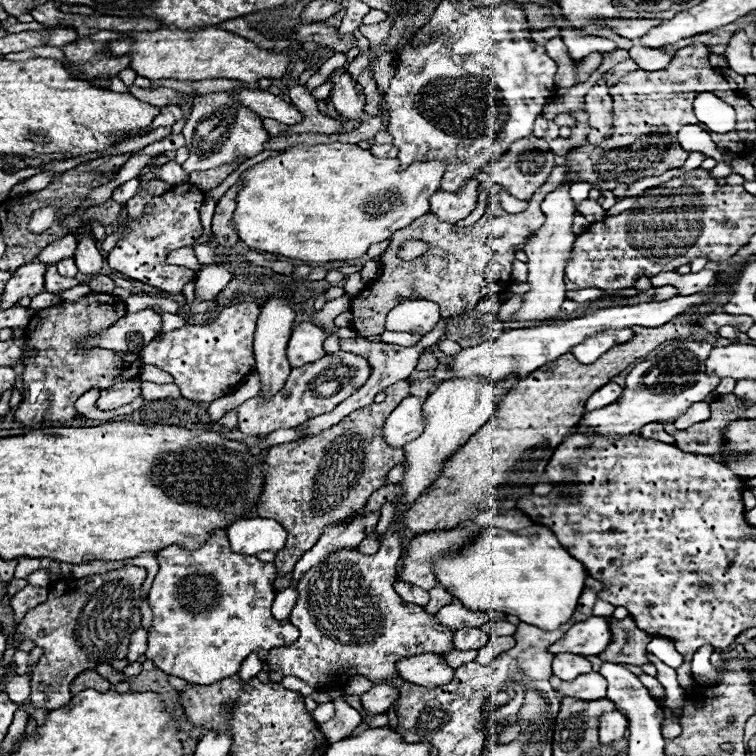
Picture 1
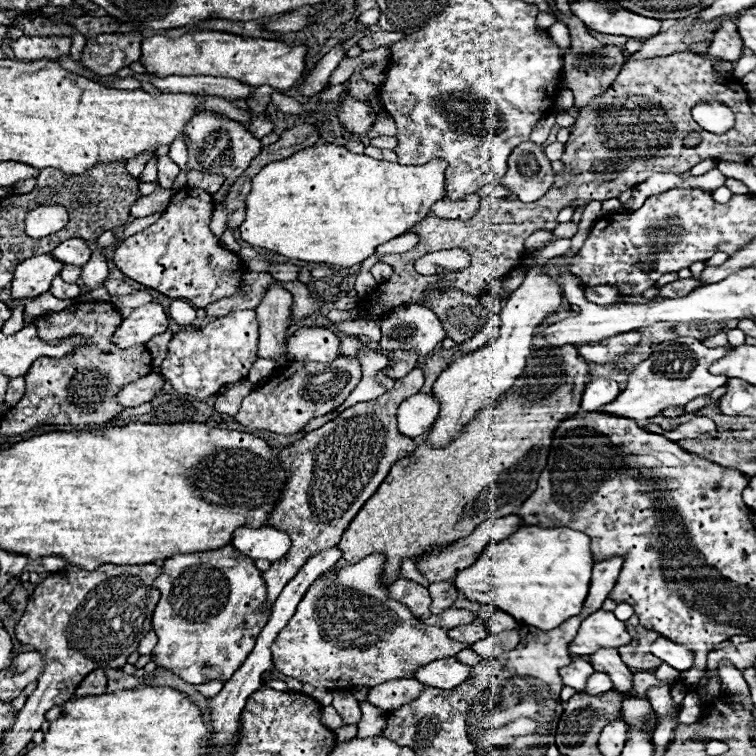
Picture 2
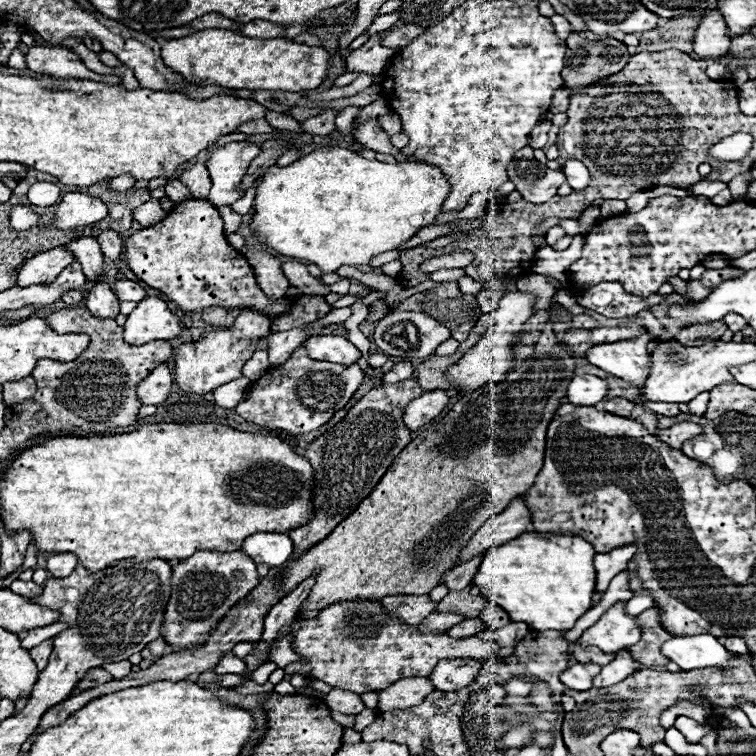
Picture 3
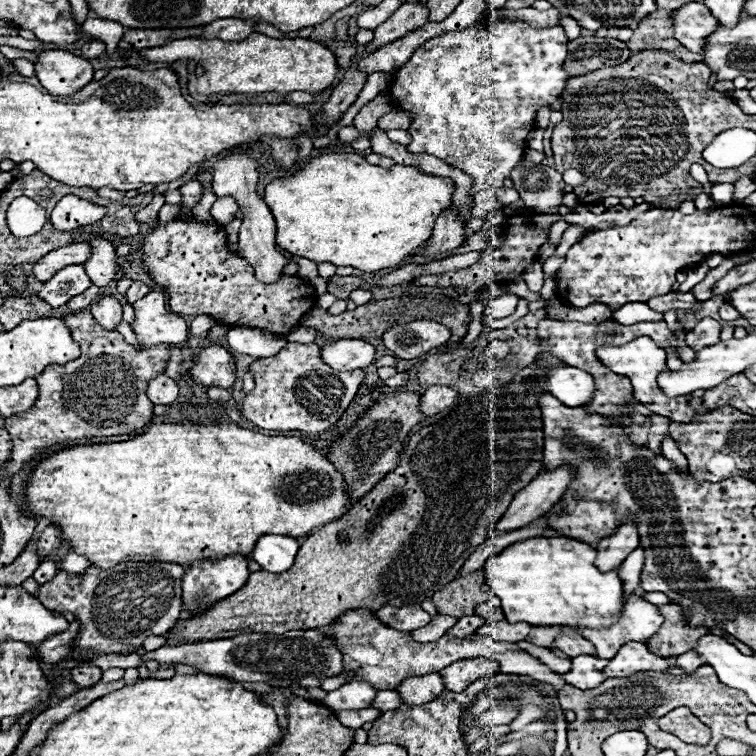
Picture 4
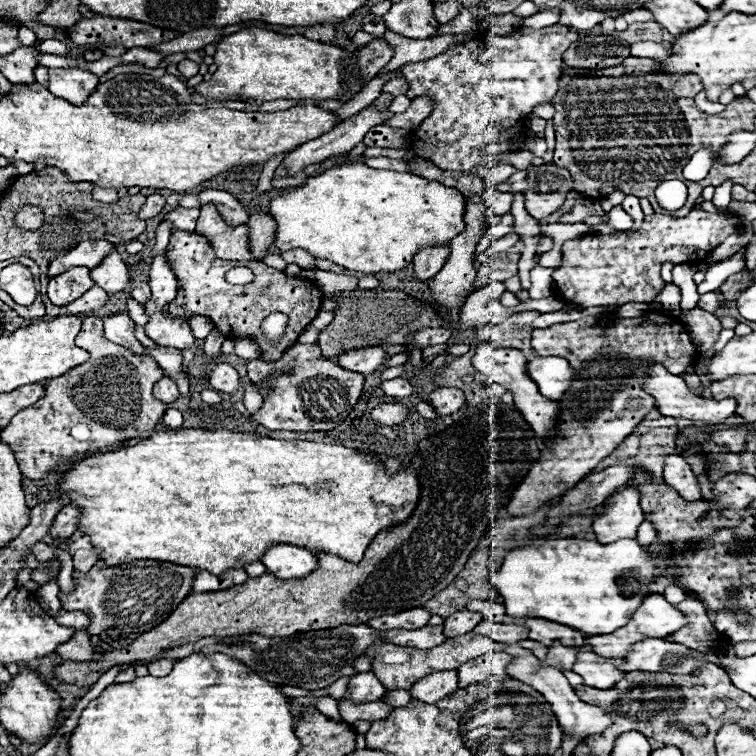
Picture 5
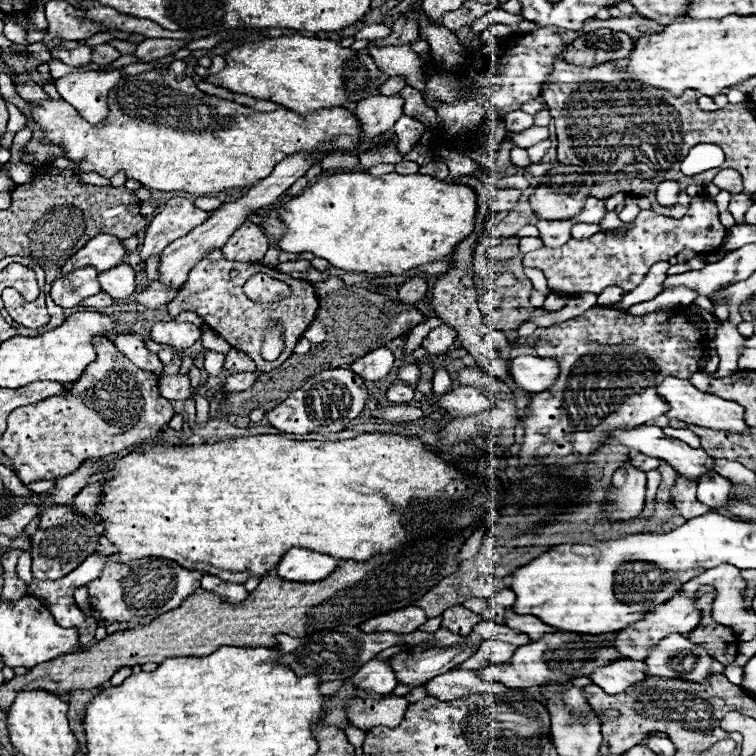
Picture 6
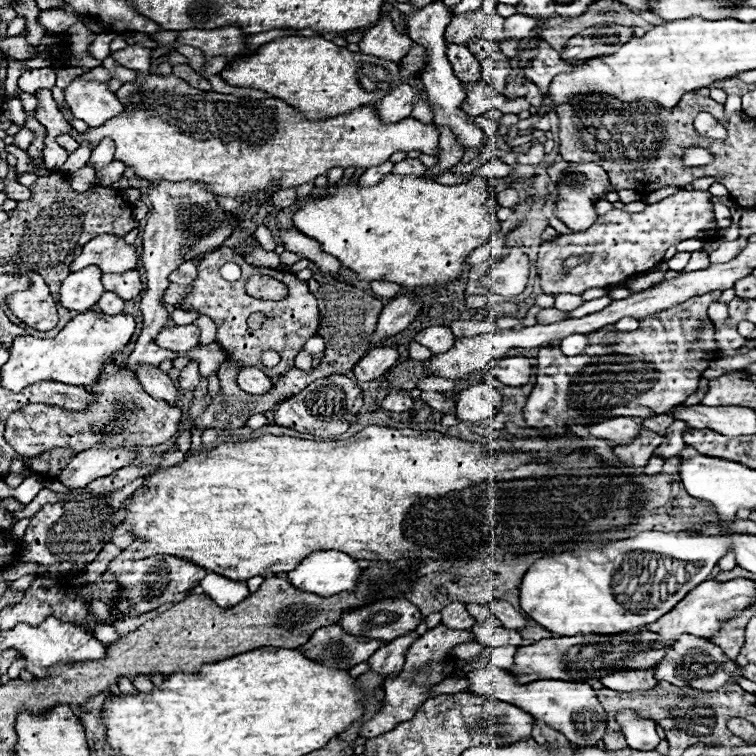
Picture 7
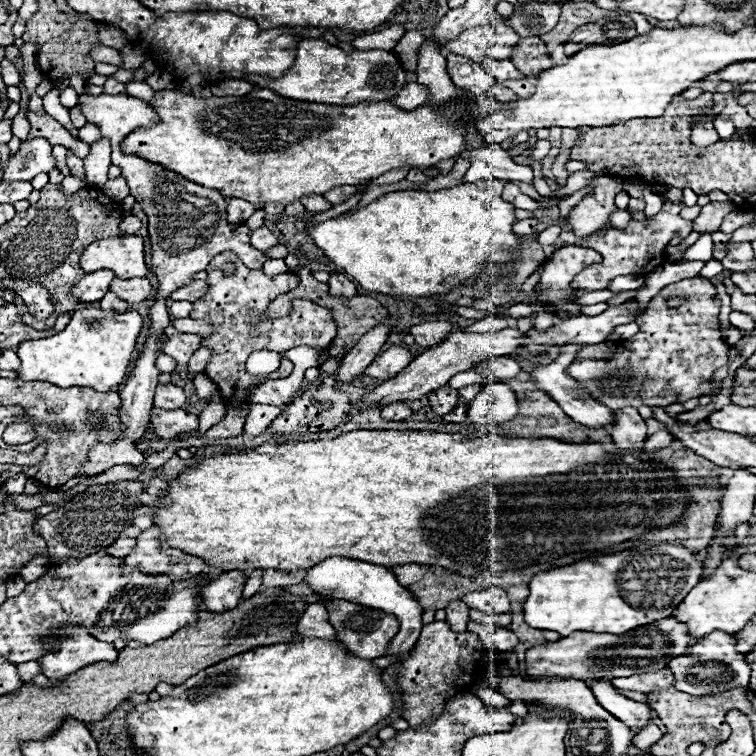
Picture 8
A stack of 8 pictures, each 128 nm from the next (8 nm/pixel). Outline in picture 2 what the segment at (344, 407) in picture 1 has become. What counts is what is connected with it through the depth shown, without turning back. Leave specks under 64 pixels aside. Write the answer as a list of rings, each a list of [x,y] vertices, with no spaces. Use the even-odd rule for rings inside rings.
[[[398,350],[398,352],[388,352],[388,358],[390,358],[390,362],[388,362],[388,366],[386,366],[386,374],[392,378],[392,380],[400,380],[400,378],[404,378],[408,372],[412,372],[414,368],[416,368],[416,364],[418,364],[418,356],[416,354],[412,354],[412,352],[402,352],[402,350]]]

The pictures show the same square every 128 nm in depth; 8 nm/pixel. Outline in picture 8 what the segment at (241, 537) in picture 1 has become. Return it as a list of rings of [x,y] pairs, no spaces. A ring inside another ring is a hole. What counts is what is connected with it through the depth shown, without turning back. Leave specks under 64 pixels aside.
[[[336,556],[336,558],[326,558],[324,562],[310,568],[308,574],[306,574],[306,582],[310,584],[312,590],[316,590],[318,594],[322,594],[326,598],[352,600],[360,606],[370,606],[370,608],[394,614],[400,620],[400,632],[393,638],[388,654],[398,654],[402,658],[416,644],[416,640],[420,636],[420,630],[422,630],[424,610],[420,608],[416,596],[408,588],[398,584],[396,574],[394,574],[392,568]]]

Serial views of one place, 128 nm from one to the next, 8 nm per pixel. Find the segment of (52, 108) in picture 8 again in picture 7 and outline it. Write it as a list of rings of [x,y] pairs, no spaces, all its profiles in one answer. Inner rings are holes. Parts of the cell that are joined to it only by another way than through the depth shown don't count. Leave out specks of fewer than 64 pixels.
[[[50,67],[27,70],[18,82],[20,90],[30,94],[33,94],[39,88],[51,90],[55,85],[56,73]]]

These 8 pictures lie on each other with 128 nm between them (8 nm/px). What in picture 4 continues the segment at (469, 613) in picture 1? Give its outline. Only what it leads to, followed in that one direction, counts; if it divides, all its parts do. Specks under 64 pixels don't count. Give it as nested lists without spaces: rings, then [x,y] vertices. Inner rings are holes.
[[[440,614],[440,616],[436,616],[436,618],[432,618],[432,622],[430,622],[428,626],[418,628],[416,632],[410,632],[410,636],[414,636],[416,642],[426,644],[426,642],[432,642],[432,640],[438,640],[440,636],[444,636],[444,632],[446,632],[448,628],[452,628],[456,622],[458,622],[458,618]]]

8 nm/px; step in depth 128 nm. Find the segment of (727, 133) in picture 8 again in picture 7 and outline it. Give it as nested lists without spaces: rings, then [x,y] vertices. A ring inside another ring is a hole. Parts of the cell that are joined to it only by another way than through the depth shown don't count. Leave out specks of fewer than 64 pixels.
[[[728,94],[728,100],[726,100],[726,104],[724,104],[724,116],[718,120],[718,124],[724,126],[724,124],[728,122],[728,118],[730,118],[732,114],[740,112],[740,110],[742,110],[742,108],[740,108],[740,96],[736,96],[736,94]]]

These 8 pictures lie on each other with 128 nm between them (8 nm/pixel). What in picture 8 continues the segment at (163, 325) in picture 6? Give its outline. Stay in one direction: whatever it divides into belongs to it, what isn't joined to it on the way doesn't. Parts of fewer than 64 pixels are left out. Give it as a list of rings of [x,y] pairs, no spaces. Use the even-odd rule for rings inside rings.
[[[174,334],[166,340],[164,352],[176,360],[178,372],[186,372],[188,360],[200,348],[200,342],[202,342],[202,338],[198,334]]]

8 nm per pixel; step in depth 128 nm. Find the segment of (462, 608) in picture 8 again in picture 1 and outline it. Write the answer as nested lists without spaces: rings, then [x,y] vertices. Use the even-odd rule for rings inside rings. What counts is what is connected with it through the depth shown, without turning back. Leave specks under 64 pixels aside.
[[[480,628],[454,630],[454,646],[458,650],[480,650],[488,642],[488,636]]]

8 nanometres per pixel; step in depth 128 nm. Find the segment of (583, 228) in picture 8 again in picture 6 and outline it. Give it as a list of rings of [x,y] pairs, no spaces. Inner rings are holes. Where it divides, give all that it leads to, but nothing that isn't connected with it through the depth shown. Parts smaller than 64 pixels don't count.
[[[592,174],[588,184],[576,184],[576,190],[554,190],[550,186],[540,186],[532,196],[530,204],[540,220],[570,220],[584,210],[590,188],[594,186]]]

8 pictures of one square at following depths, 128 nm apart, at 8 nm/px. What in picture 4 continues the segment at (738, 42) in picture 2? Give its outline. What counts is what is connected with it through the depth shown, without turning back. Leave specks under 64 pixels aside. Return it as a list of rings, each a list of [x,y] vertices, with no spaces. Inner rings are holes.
[[[688,2],[670,16],[674,20],[676,40],[680,40],[680,44],[692,52],[700,52],[704,48],[704,38],[718,26],[718,20],[702,2]]]

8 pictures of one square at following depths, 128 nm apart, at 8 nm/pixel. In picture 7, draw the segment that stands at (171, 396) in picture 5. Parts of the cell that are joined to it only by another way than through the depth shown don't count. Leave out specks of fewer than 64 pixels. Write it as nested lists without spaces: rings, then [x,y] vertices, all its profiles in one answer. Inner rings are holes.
[[[190,360],[186,368],[180,372],[180,388],[182,390],[194,390],[200,384],[200,374],[198,374],[198,362]]]

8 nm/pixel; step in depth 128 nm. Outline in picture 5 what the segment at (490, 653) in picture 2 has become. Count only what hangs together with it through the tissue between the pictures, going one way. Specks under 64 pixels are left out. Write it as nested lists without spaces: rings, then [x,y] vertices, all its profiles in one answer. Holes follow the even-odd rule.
[[[492,620],[480,622],[474,628],[474,632],[488,636],[502,644],[516,644],[520,640],[528,640],[528,628],[518,626],[518,624],[500,624],[500,622],[492,622]]]

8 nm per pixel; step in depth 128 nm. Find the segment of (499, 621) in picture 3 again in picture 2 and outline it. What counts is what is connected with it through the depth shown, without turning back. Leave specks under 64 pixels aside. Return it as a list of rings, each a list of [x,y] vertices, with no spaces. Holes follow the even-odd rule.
[[[494,610],[494,614],[484,622],[486,624],[486,628],[488,628],[488,632],[502,632],[502,630],[508,630],[508,628],[516,628],[518,626],[518,622],[516,620],[512,620],[512,616],[508,616],[506,612],[502,612],[502,610]]]

